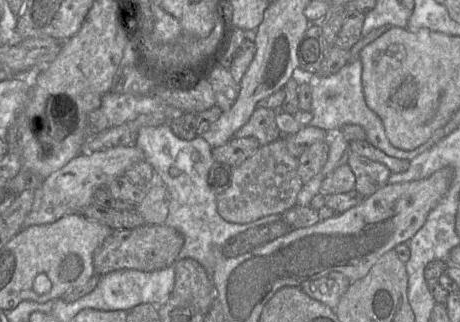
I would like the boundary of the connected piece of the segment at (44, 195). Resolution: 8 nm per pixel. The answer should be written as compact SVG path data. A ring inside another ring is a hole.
M136 145L117 146L91 155L79 154L64 167L44 179L34 190L34 202L31 211L26 216L23 229L34 225L44 225L56 222L65 215L81 213L81 210L93 203L94 193L101 187L106 187L111 181L125 174L135 163L145 160L143 151Z

